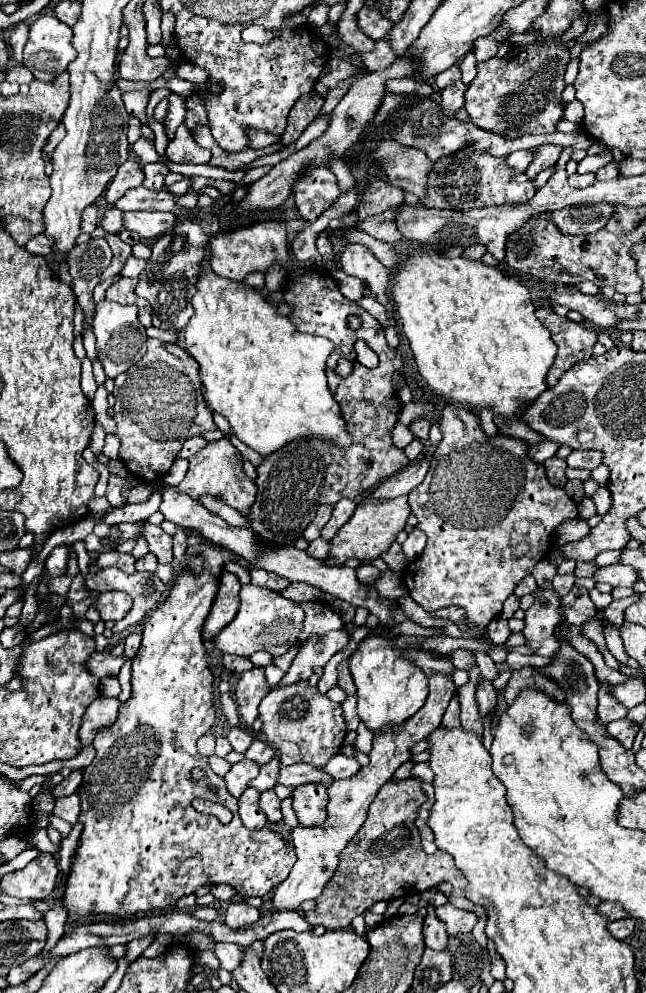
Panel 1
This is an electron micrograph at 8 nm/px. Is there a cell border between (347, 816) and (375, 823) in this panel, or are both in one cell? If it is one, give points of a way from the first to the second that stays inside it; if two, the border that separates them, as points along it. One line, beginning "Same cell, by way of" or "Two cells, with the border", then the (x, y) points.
Two cells, with the border (347, 845), (364, 824), (367, 812), (370, 805), (374, 802), (376, 795)

